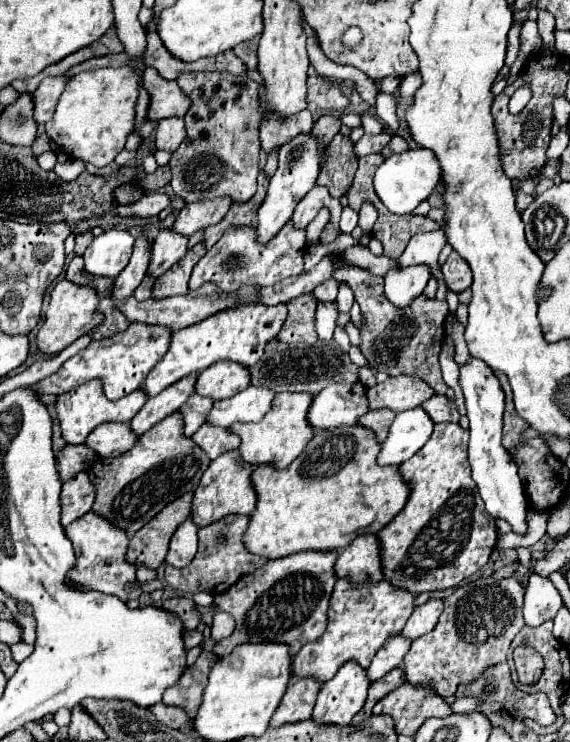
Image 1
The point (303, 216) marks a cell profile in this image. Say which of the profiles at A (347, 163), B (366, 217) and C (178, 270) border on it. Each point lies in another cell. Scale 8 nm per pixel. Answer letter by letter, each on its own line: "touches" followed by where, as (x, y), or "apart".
A: touches (326, 189)
B: apart
C: apart

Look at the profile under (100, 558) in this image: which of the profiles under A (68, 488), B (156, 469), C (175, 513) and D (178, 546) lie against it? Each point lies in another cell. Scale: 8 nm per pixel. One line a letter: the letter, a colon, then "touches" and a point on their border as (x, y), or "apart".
A: touches (78, 518)
B: touches (111, 522)
C: touches (127, 551)
D: apart

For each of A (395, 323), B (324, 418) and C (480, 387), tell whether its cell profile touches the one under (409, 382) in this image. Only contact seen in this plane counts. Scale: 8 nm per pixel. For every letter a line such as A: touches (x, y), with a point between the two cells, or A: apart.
A: touches (418, 377)
B: touches (367, 398)
C: apart

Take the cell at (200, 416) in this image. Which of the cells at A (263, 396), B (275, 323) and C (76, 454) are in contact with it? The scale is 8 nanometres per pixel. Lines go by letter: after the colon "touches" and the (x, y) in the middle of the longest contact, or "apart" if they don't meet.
A: touches (210, 410)
B: apart
C: apart

